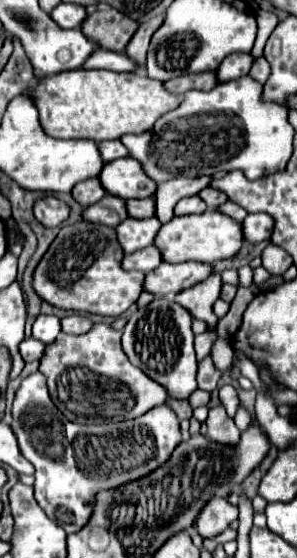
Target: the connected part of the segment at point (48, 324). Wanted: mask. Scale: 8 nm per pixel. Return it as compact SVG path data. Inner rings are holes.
M38 316L34 326L32 326L32 338L50 344L56 340L56 336L60 334L60 320L56 316Z

